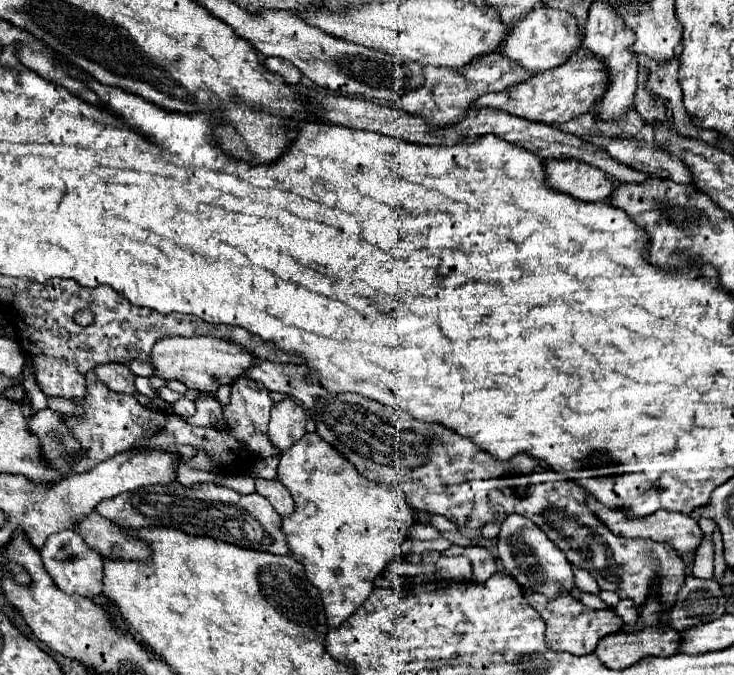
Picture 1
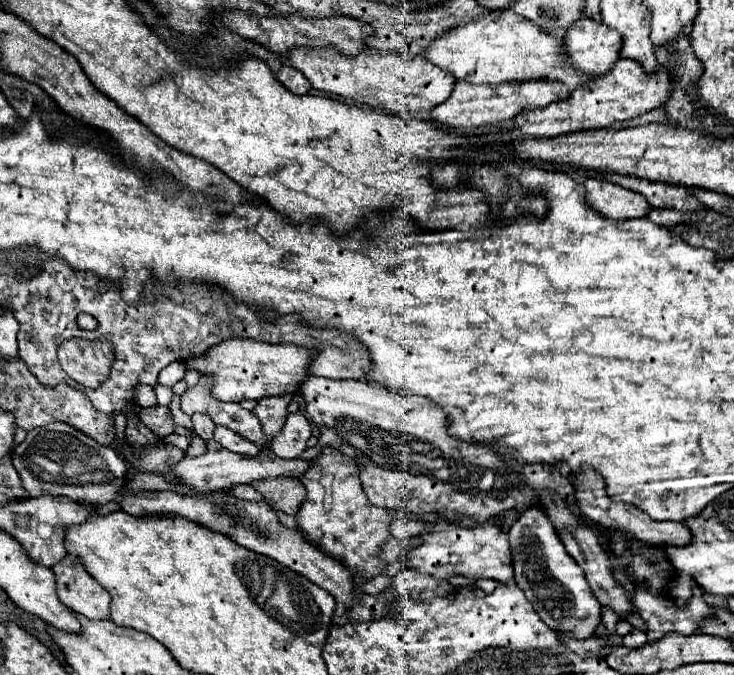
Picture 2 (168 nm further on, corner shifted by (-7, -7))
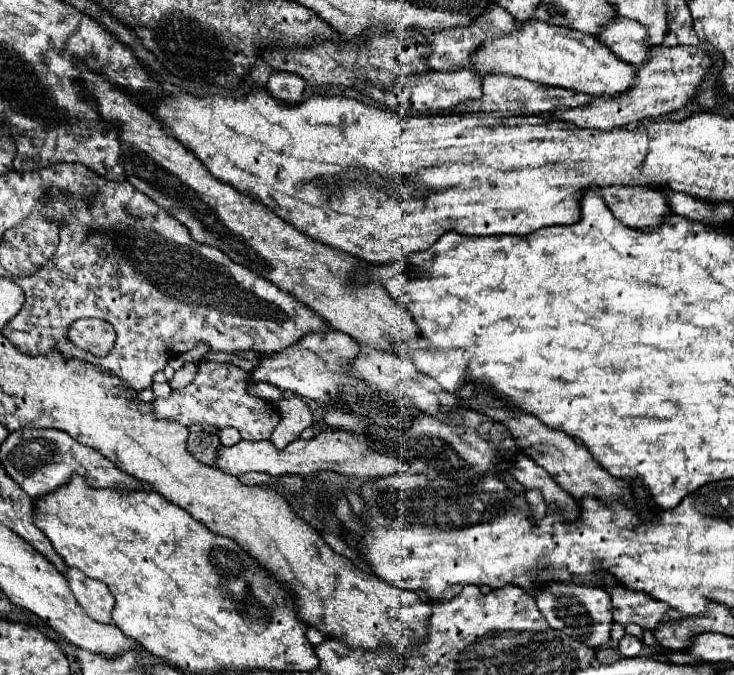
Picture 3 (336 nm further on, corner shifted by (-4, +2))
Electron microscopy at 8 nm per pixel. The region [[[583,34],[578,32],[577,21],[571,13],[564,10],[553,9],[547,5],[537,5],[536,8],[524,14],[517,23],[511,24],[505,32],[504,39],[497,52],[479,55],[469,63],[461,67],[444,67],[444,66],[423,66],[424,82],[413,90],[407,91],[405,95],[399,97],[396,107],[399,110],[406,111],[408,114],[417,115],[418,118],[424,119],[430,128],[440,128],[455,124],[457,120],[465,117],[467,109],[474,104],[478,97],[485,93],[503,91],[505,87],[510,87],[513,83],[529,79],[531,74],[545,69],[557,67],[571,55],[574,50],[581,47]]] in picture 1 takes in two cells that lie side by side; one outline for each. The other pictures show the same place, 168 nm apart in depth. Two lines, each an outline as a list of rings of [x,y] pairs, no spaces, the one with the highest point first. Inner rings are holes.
[[[540,4],[511,24],[497,52],[533,74],[564,63],[574,50],[581,47],[582,41],[583,34],[578,32],[577,21],[571,13]]]
[[[498,52],[479,55],[461,67],[423,66],[424,82],[399,97],[396,107],[424,119],[430,128],[455,124],[465,117],[467,109],[485,93],[503,91],[513,83],[529,79],[531,72],[506,59]]]

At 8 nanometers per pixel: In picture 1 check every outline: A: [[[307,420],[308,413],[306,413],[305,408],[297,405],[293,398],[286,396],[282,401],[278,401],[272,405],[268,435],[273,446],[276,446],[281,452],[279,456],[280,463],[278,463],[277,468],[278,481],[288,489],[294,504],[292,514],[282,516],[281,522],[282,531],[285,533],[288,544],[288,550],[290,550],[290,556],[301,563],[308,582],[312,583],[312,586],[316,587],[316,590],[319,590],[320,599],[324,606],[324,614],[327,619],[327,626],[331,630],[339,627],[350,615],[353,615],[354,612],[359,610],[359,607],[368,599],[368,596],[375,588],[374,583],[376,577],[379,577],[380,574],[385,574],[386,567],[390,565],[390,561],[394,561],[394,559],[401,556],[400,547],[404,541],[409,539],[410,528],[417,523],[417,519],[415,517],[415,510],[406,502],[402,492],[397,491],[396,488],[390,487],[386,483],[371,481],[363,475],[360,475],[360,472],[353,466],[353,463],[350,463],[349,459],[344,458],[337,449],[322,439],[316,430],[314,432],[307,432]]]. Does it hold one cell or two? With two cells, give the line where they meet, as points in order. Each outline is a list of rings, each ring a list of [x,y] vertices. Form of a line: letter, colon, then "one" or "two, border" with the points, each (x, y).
A: two, border (306, 431), (296, 442), (281, 452)

